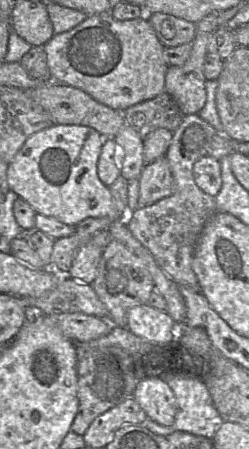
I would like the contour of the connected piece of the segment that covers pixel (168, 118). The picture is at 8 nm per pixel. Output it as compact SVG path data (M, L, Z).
M166 92L129 107L123 115L126 123L132 126L142 139L159 128L174 132L185 116Z

